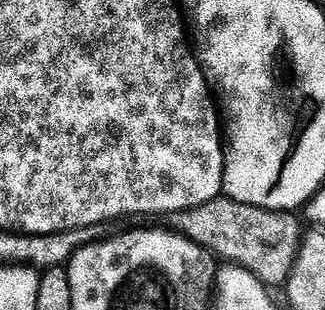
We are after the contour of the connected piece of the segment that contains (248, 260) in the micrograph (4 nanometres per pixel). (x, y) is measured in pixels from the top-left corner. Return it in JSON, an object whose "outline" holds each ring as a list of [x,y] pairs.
{"outline":[[[227,195],[215,197],[213,201],[206,202],[193,209],[183,209],[181,213],[171,214],[171,228],[179,233],[181,237],[190,239],[196,245],[207,249],[213,257],[229,265],[238,265],[241,269],[252,273],[265,287],[272,285],[283,286],[288,277],[292,274],[294,259],[300,250],[300,229],[301,218],[296,218],[297,214],[292,211],[281,211],[279,209],[263,209],[254,207],[246,203],[233,201]]]}

